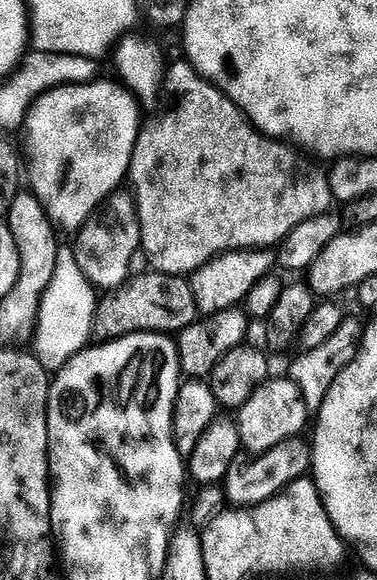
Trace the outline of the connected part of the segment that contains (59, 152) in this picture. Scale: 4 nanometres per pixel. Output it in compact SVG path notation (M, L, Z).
M96 79L81 85L63 85L48 90L30 106L25 116L23 133L25 149L29 152L27 185L33 196L41 201L54 226L61 228L62 225L70 231L83 228L105 204L105 200L122 188L121 180L130 176L133 149L143 124L142 110L133 93L124 84L114 81Z

